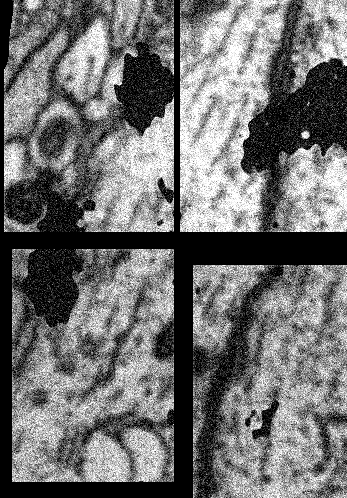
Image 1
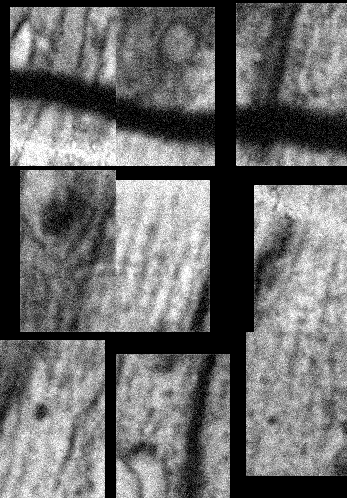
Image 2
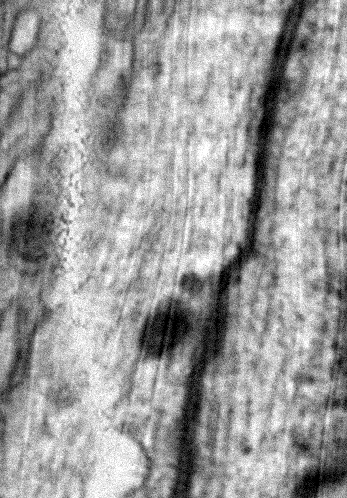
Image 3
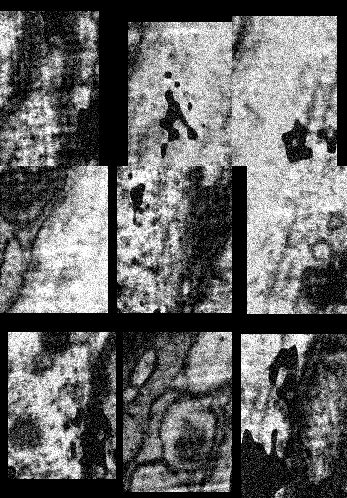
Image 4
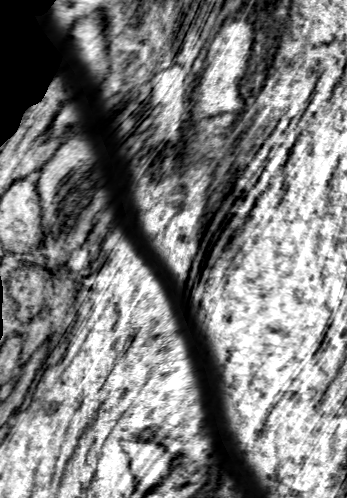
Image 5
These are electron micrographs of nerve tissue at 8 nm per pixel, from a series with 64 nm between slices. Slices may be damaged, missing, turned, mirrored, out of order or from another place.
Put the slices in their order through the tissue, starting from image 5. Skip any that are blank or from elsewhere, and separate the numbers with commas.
5, 2, 1, 3, 4

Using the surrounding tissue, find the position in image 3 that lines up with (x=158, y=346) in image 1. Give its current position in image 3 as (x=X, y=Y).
(x=141, y=344)

